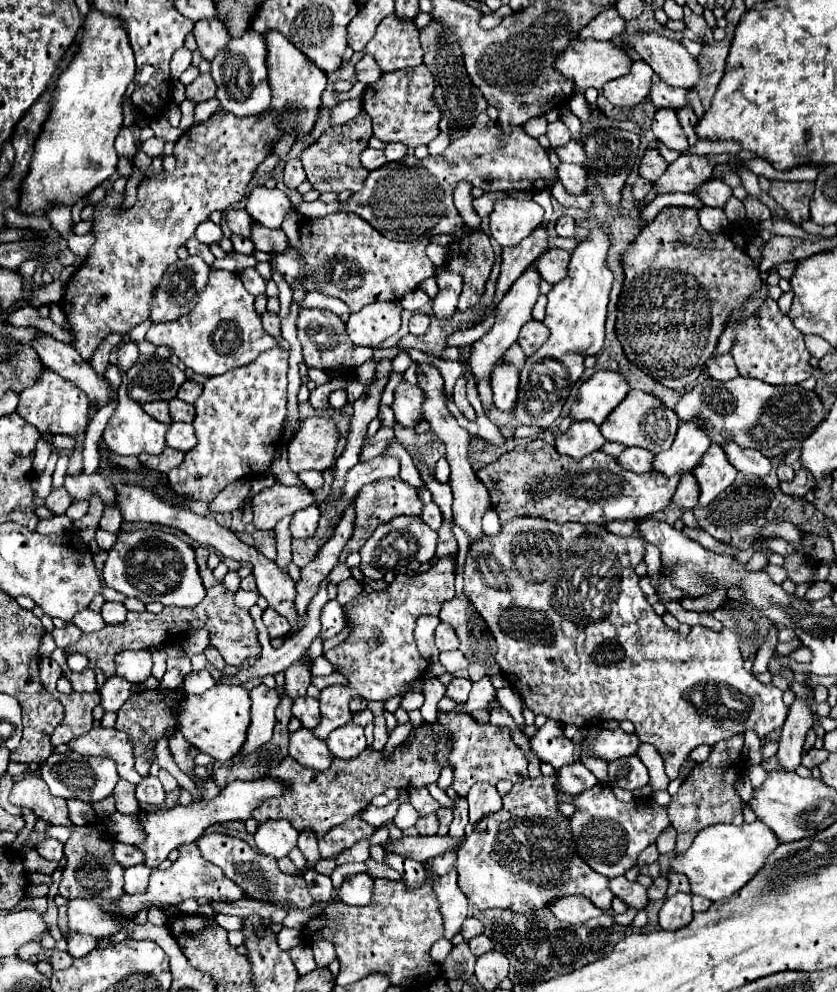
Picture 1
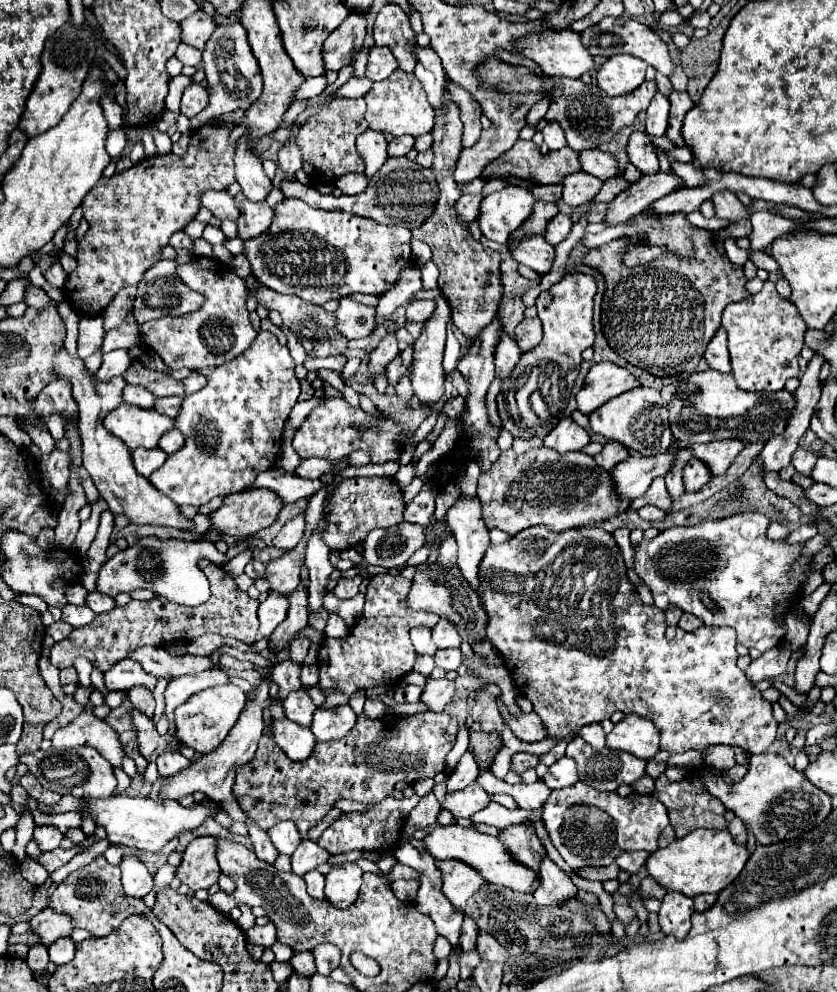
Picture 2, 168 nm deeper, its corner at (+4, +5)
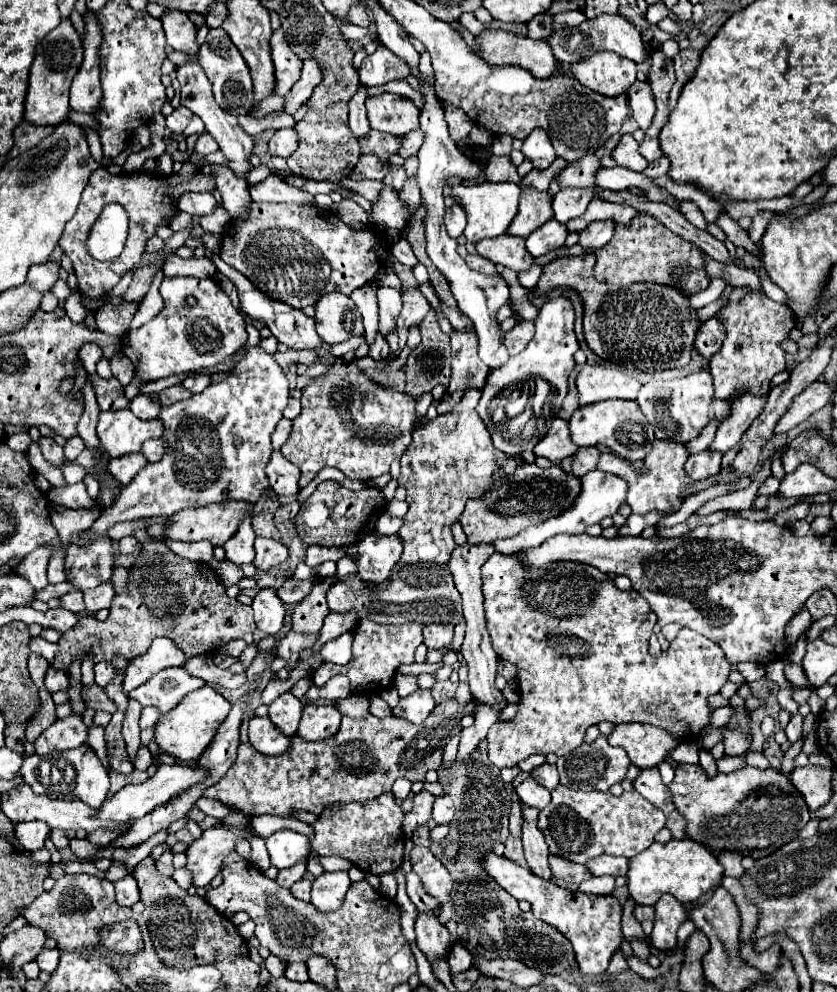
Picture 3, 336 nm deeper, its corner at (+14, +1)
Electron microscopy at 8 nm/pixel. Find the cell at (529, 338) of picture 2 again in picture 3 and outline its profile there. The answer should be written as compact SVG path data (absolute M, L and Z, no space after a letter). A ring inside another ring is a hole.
M520 320L510 332L504 334L504 346L508 348L508 354L510 356L520 354L528 346L532 336L534 336L534 322Z

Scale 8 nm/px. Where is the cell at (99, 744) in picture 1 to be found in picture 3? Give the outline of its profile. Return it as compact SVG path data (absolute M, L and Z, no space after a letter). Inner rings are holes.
M70 714L62 720L56 720L52 726L48 726L34 742L36 754L44 756L56 750L70 750L86 742L88 728L82 722L82 716Z

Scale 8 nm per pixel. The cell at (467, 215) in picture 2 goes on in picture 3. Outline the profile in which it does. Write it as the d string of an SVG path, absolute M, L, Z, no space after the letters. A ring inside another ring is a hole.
M452 206L452 208L446 208L446 214L444 214L444 224L446 224L446 232L452 236L452 238L458 238L462 234L462 230L466 228L466 214L460 210L460 206Z

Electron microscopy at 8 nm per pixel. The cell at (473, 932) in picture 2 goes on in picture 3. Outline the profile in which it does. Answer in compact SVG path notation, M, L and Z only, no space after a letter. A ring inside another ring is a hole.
M458 942L454 944L450 956L448 956L448 964L450 964L450 974L460 974L464 970L468 970L472 966L472 954Z

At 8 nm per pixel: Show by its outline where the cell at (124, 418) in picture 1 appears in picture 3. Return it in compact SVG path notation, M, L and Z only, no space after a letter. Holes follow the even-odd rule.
M128 408L116 412L100 412L98 416L98 438L110 458L140 452L142 442L148 438L160 438L164 428L158 418L140 420Z

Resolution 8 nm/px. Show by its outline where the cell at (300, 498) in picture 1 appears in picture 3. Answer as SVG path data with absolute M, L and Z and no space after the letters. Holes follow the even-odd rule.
M228 502L226 506L210 504L204 508L186 508L170 516L162 538L198 542L210 540L214 546L222 546L230 536L236 534L240 520L252 506L246 502Z

